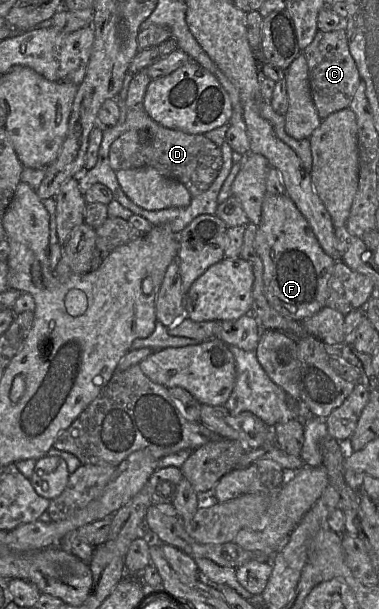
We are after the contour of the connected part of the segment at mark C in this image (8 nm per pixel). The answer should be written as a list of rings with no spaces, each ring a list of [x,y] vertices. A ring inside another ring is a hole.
[[[340,27],[331,32],[318,30],[313,41],[303,50],[303,54],[308,63],[311,95],[320,119],[348,108],[361,78],[349,50],[345,28]]]

